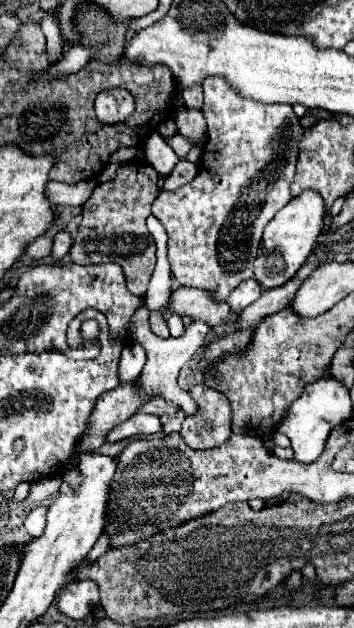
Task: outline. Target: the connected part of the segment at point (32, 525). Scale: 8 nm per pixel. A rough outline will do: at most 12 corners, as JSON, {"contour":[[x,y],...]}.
{"contour":[[39,504],[25,518],[27,532],[37,538],[45,530],[47,506]]}

